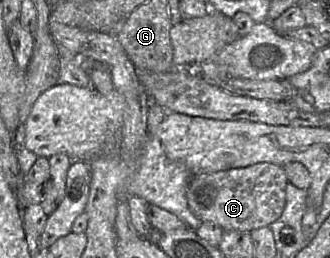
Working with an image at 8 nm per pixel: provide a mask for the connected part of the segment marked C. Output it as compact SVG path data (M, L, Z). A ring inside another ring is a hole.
M257 163L218 172L203 172L192 177L187 188L191 211L202 221L219 225L224 231L251 232L277 221L286 203L288 178L281 166Z

